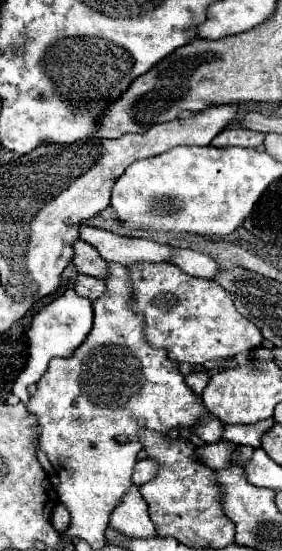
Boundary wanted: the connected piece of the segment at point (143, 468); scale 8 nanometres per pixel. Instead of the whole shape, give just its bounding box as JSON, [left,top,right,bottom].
[132,457,158,485]

